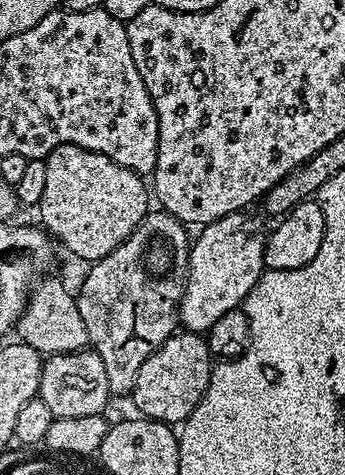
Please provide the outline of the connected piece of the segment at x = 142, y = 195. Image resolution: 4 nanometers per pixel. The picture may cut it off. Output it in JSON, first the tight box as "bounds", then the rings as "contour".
{"bounds":[37,145,149,263],"contour":[[[76,145],[57,147],[45,158],[45,191],[41,195],[37,212],[42,228],[56,242],[59,241],[75,257],[80,257],[86,263],[99,261],[109,251],[113,251],[132,233],[149,212],[149,189],[143,186],[144,178],[140,174],[129,171],[113,159]]]}

